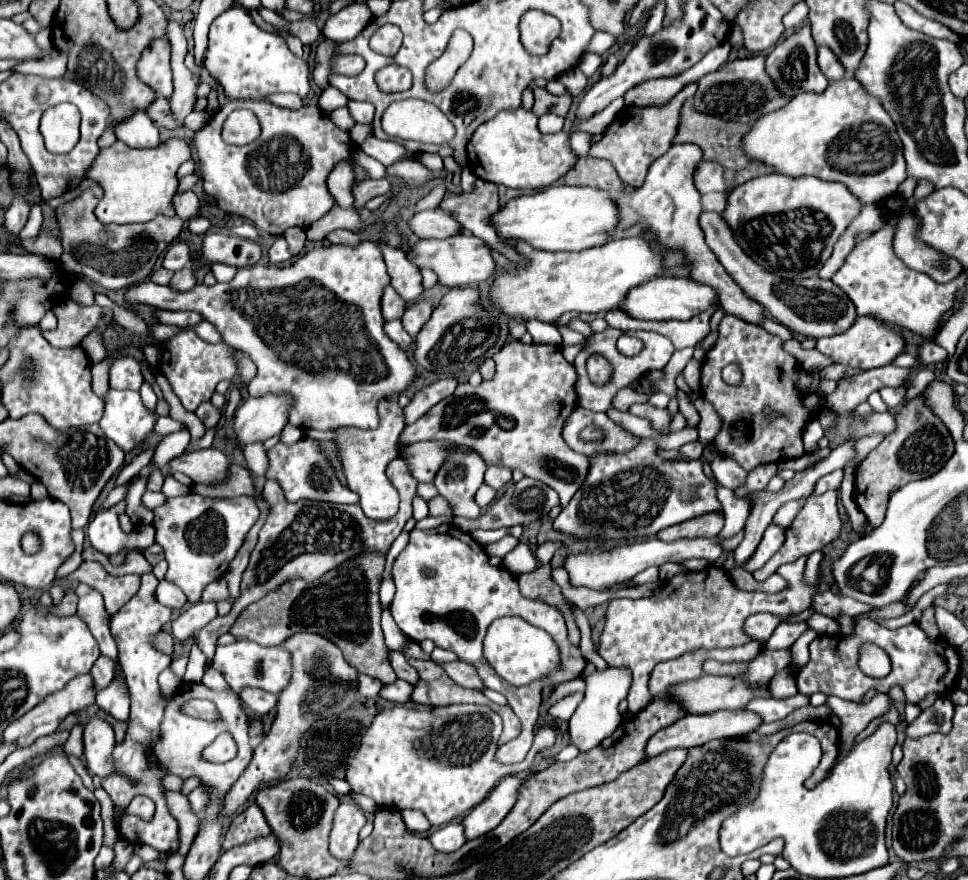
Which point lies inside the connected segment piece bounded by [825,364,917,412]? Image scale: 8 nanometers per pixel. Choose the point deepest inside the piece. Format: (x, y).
(852, 391)

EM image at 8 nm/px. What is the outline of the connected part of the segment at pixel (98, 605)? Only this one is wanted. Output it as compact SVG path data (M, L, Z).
M79 584L75 588L75 594L79 596L79 608L77 608L79 618L83 618L87 622L91 634L95 636L95 640L99 644L101 654L115 660L115 674L121 674L121 668L117 662L117 646L109 632L109 614L105 612L103 596L85 584Z

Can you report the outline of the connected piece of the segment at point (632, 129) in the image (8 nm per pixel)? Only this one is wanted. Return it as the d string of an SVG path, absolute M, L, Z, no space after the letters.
M691 82L691 84L685 84L663 106L627 106L627 108L623 108L617 114L617 118L607 126L607 130L603 132L603 138L591 146L589 154L611 160L615 170L619 172L621 180L627 182L629 186L639 188L647 176L649 164L653 164L653 160L657 160L671 148L673 138L677 134L677 126L679 126L681 106L687 98L691 98L695 94L695 90L697 90L697 82Z

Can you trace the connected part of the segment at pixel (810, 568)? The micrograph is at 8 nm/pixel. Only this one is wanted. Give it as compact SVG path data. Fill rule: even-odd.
M819 550L819 552L813 552L813 556L809 556L809 560L807 560L807 570L805 570L805 580L807 580L809 584L815 582L821 560L823 560L823 552L821 552L821 550Z

